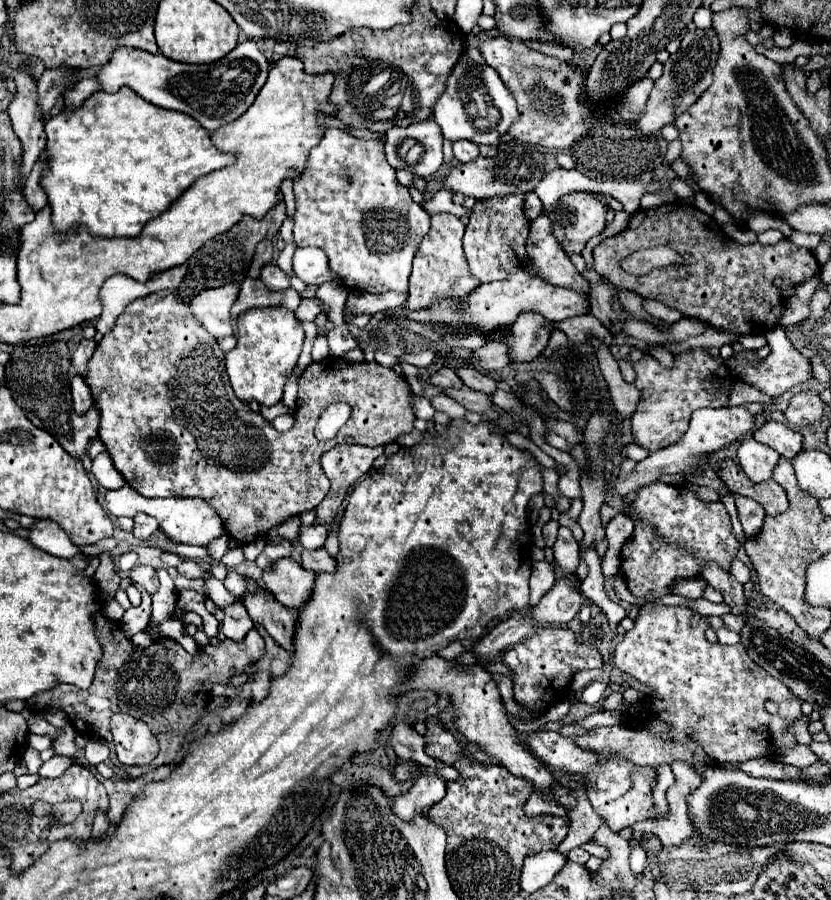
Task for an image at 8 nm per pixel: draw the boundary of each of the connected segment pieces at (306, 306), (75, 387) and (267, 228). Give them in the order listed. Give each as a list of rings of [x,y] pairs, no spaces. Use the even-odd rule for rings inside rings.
[[[303,298],[301,306],[295,310],[297,320],[315,320],[315,316],[321,312],[321,300],[319,298]]]
[[[81,376],[73,378],[71,394],[73,394],[73,408],[77,414],[85,414],[93,406],[93,394],[89,392],[89,386]]]
[[[279,194],[279,202],[261,218],[253,218],[253,216],[243,216],[229,232],[223,232],[221,236],[215,236],[211,242],[207,242],[203,248],[199,248],[193,258],[189,258],[187,262],[187,276],[185,280],[181,282],[181,286],[177,288],[179,296],[183,302],[189,302],[193,298],[193,294],[201,292],[201,290],[207,290],[207,288],[219,288],[219,286],[225,286],[225,284],[241,284],[247,276],[247,270],[249,270],[249,264],[253,260],[253,254],[255,254],[255,248],[261,240],[273,240],[285,220],[287,212],[285,212],[285,202],[283,202],[283,196]]]

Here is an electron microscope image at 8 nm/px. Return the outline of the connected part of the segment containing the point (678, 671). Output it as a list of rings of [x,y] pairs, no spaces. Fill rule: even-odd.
[[[643,606],[643,612],[635,618],[635,626],[625,632],[623,640],[617,644],[613,654],[613,664],[621,672],[631,674],[635,680],[651,688],[651,694],[647,694],[641,700],[641,716],[647,716],[645,712],[651,712],[655,718],[663,720],[669,730],[661,734],[653,734],[649,728],[645,728],[637,718],[627,714],[627,720],[619,726],[601,726],[593,728],[581,736],[575,736],[575,744],[579,748],[591,750],[597,754],[599,762],[609,760],[611,756],[621,756],[629,760],[635,766],[641,768],[653,768],[657,770],[659,764],[673,764],[677,760],[687,762],[697,774],[703,774],[709,766],[725,766],[725,764],[743,764],[751,758],[763,758],[767,752],[777,752],[781,748],[795,748],[797,738],[789,730],[793,722],[797,722],[801,712],[801,698],[793,696],[781,680],[769,676],[757,662],[749,660],[743,644],[711,644],[705,638],[707,622],[697,612],[683,608],[683,606]],[[769,694],[773,694],[773,700],[779,702],[779,710],[775,714],[769,714],[765,710],[765,702],[769,700]]]

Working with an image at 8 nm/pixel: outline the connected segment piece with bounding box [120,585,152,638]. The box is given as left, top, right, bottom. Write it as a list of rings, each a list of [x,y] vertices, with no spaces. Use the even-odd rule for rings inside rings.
[[[135,585],[135,587],[141,593],[141,604],[126,610],[120,622],[122,630],[130,638],[148,626],[152,608],[151,595],[144,588],[138,585]]]

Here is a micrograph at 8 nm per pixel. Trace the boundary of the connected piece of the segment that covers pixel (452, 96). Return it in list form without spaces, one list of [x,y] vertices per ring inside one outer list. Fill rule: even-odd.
[[[467,32],[465,36],[465,52],[461,54],[461,60],[453,66],[453,72],[449,74],[449,80],[445,82],[445,92],[439,96],[433,118],[441,126],[443,138],[447,140],[471,140],[475,144],[499,144],[499,136],[507,132],[507,128],[517,118],[517,104],[509,90],[505,88],[501,76],[495,68],[489,68],[485,60],[481,58],[481,50],[477,46],[479,38],[473,32]]]

